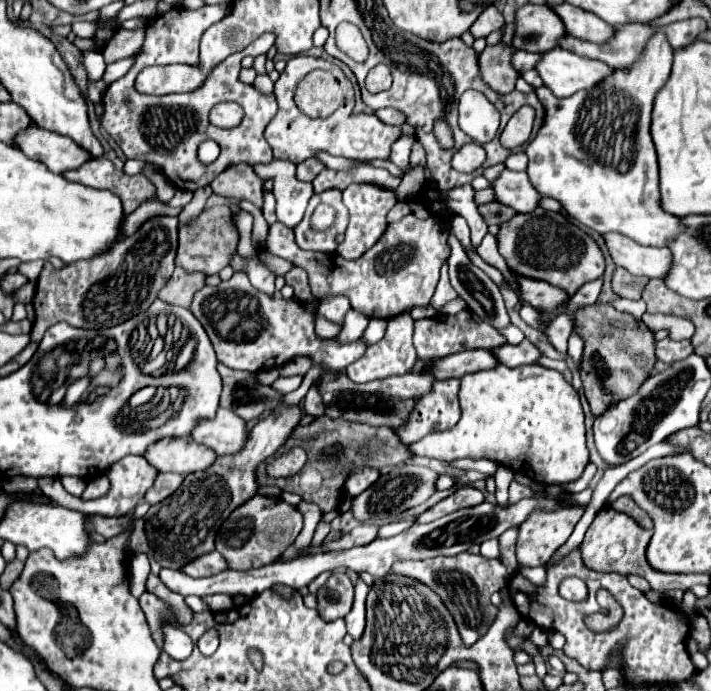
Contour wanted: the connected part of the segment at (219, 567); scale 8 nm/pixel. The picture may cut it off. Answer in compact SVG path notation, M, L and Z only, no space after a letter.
M214 551L214 553L206 553L206 555L190 561L190 565L186 565L184 573L190 577L212 577L214 573L220 573L226 569L228 569L226 559L218 551Z

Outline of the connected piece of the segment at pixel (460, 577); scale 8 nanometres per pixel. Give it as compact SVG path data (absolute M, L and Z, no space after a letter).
M460 553L454 557L434 557L434 559L422 559L422 561L398 561L392 565L392 573L408 575L416 581L422 581L432 591L436 591L446 607L450 609L458 631L462 635L464 645L474 645L492 625L496 619L498 607L490 603L490 595L494 591L500 591L508 583L508 571L500 559L486 559L482 555L472 553Z

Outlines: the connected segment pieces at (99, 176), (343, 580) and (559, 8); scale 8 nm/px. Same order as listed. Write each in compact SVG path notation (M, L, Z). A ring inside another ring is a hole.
M106 157L90 159L86 165L80 165L80 169L66 171L62 177L86 187L114 191L122 201L124 213L132 213L140 203L150 201L156 195L156 187L144 175L126 175Z
M334 571L330 579L316 591L318 613L324 621L336 621L346 617L354 601L354 585L344 571Z
M562 3L562 5L550 5L554 9L554 13L558 13L558 17L564 23L564 29L568 35L584 39L584 41L592 41L592 43L604 43L612 37L612 29L606 21L602 21L600 17L594 17L594 13L578 9L570 3Z

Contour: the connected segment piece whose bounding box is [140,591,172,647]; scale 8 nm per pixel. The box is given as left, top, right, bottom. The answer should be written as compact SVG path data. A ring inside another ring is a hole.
M146 591L146 593L142 593L142 597L140 597L140 607L142 607L144 615L146 615L148 625L150 625L154 643L156 643L158 647L162 647L164 635L162 635L162 629L160 629L160 615L166 613L166 611L172 611L170 605L166 605L166 601L162 601L162 599L158 599L158 597L154 597L152 593Z

